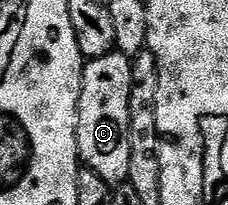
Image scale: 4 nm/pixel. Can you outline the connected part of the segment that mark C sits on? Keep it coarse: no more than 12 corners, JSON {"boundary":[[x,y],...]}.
{"boundary":[[132,59],[84,64],[80,158],[109,185],[130,169]]}

